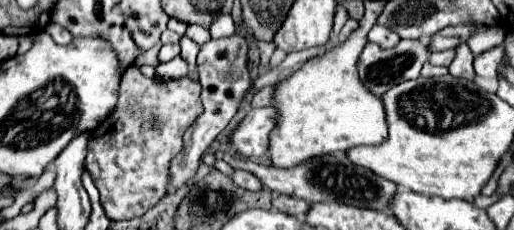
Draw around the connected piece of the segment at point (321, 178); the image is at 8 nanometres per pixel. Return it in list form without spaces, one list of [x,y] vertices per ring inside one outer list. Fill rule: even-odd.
[[[225,153],[221,159],[225,159],[233,169],[243,169],[253,173],[263,187],[275,191],[275,193],[283,193],[283,195],[291,195],[297,199],[303,199],[307,203],[321,203],[321,201],[337,201],[337,203],[345,203],[345,205],[353,205],[353,207],[367,207],[367,209],[377,209],[377,211],[387,211],[389,201],[395,193],[395,183],[375,175],[369,169],[363,169],[359,165],[353,165],[345,153],[329,153],[329,155],[321,155],[321,157],[313,157],[309,161],[303,161],[301,165],[295,165],[293,169],[277,169],[277,167],[265,167],[265,165],[257,165],[253,161],[243,161],[237,159],[229,153]]]

